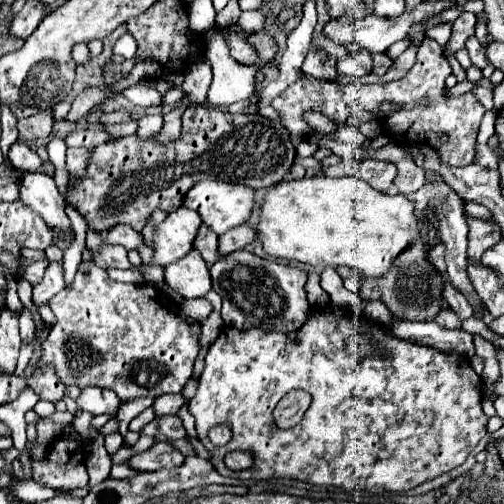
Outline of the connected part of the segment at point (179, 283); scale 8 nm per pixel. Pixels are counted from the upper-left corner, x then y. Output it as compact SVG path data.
M194 251L186 253L176 263L166 265L164 281L176 293L180 293L184 299L204 297L212 289L208 267L202 261L202 257L198 257L198 253L194 253Z

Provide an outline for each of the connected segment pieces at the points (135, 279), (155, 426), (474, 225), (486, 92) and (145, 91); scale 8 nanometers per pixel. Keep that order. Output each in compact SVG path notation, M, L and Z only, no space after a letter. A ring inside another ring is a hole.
M110 268L107 269L107 273L115 281L134 284L144 283L143 276L136 269L118 270Z
M168 415L168 417L154 417L146 427L142 427L142 433L150 437L164 437L168 441L186 437L186 429L182 425L182 419L178 415Z
M474 217L470 219L470 245L468 245L468 259L474 263L480 263L480 257L486 249L494 247L502 239L502 231L496 223L480 221Z
M475 86L472 91L486 110L492 110L494 108L492 90L480 86Z
M130 87L122 95L132 105L138 105L138 107L160 107L162 105L160 93L154 89L148 89L148 87Z

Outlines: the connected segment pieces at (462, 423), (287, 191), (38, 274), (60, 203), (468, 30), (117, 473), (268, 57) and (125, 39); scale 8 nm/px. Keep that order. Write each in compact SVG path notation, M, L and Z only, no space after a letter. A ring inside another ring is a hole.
M326 307L324 311L312 311L310 313L310 321L306 321L306 325L302 329L298 329L298 333L266 333L262 329L250 329L250 331L238 331L238 329L230 329L224 327L220 337L210 345L208 355L206 355L206 367L204 373L200 377L200 385L198 385L198 393L188 401L188 411L194 415L196 419L196 431L198 437L202 441L202 445L212 453L212 465L218 469L218 473L226 475L226 477L236 477L236 479L256 479L256 481L270 481L270 479L298 479L298 481L306 481L310 485L334 485L334 487L344 487L344 489L358 489L358 491L368 491L368 493L386 493L386 491L408 491L414 489L418 485L422 485L424 481L430 481L442 473L448 473L450 469L462 465L468 457L468 453L478 445L478 441L486 435L486 415L482 411L482 379L474 373L470 359L458 355L458 353L442 353L438 349L430 349L424 345L414 345L414 341L398 341L398 337L390 337L380 325L370 323L370 321L354 321L348 313L348 309L338 309L338 307ZM352 335L370 335L372 343L386 355L380 357L360 357L360 355L352 355L348 351L346 341ZM292 389L304 389L312 395L312 403L304 415L304 419L292 427L292 429L278 429L274 425L272 419L272 409L278 405L278 401ZM218 423L226 423L232 427L234 437L230 443L226 443L224 447L216 447L210 443L208 439L208 429L212 425ZM236 449L246 449L246 451L254 451L254 467L248 471L230 471L224 465L224 455L228 451L236 451Z
M304 177L280 181L270 187L264 195L264 203L260 205L260 221L256 225L256 237L262 243L266 255L276 259L300 261L314 267L354 267L362 271L366 277L382 277L388 273L392 261L418 239L418 217L414 215L412 203L404 195L382 195L366 181L356 177Z
M38 261L38 263L32 263L30 267L27 267L22 276L34 287L44 277L44 271L48 267L48 261Z
M28 173L26 181L22 181L22 197L24 205L30 205L54 231L64 235L64 239L72 239L72 225L66 215L66 203L56 189L56 183L48 175Z
M462 13L460 19L452 25L452 37L444 47L444 57L456 53L458 49L464 47L466 39L474 35L474 25L476 25L476 15L474 13Z
M112 465L112 471L110 471L110 477L116 477L116 479L126 479L126 477L134 477L138 471L132 469L130 465Z
M266 31L264 33L252 33L252 35L248 35L248 43L256 49L256 55L258 55L256 67L258 69L264 67L264 65L268 65L274 59L276 51L278 51L278 45L276 45L274 37L270 33L266 33Z
M124 33L116 43L114 43L114 53L120 53L124 59L132 59L136 55L136 41L128 33Z

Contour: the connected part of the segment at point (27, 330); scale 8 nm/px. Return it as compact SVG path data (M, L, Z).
M24 309L20 315L20 337L22 337L22 343L34 341L34 321L28 309Z

